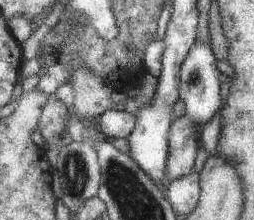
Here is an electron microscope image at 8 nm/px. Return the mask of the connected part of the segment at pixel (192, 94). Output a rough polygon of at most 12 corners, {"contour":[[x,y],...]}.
{"contour":[[209,42],[180,68],[179,98],[200,130],[223,106]]}

